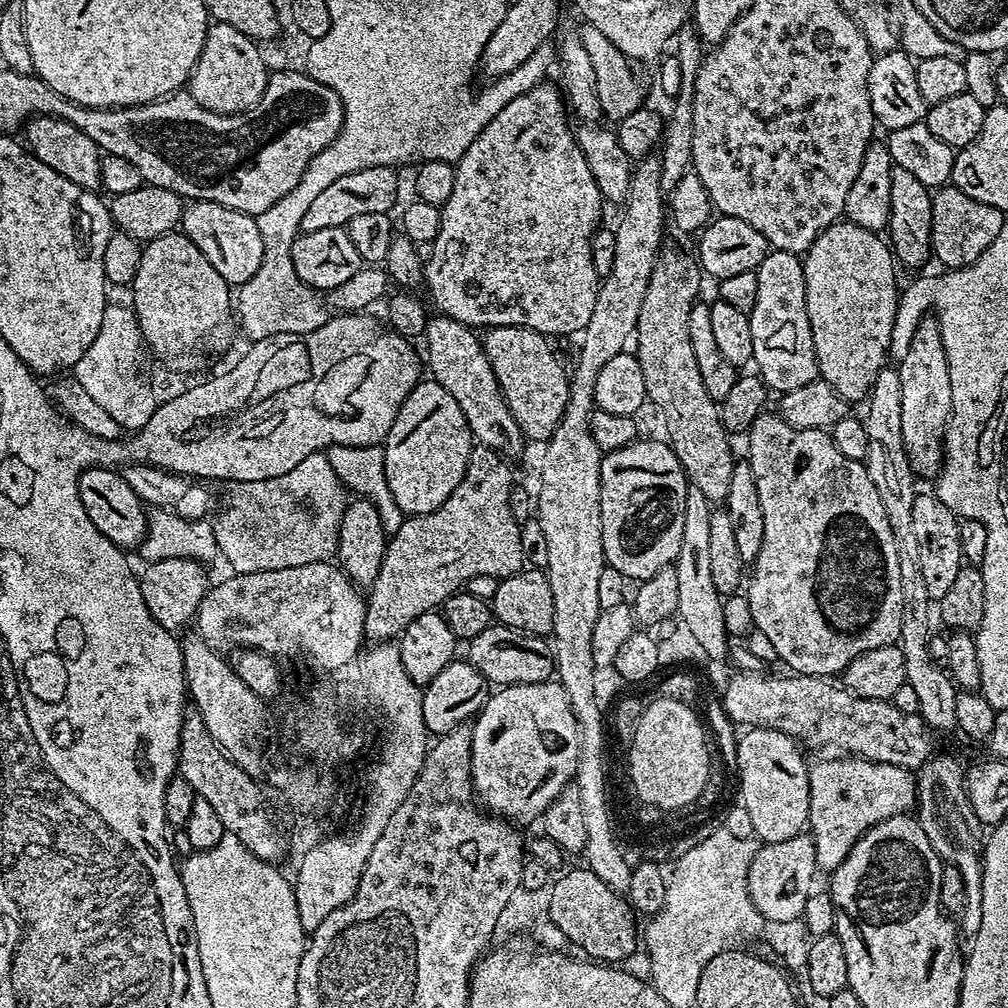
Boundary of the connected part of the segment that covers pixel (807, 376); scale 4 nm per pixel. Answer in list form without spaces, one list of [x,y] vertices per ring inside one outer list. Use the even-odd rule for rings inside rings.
[[[772,250],[755,273],[758,291],[754,306],[749,312],[755,371],[773,393],[776,391],[776,394],[783,394],[798,390],[798,386],[814,382],[820,374],[813,331],[810,330],[809,314],[806,310],[803,261],[793,252]]]

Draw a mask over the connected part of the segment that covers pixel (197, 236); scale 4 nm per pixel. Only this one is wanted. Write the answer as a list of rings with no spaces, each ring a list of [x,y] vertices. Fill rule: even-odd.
[[[193,200],[185,203],[184,215],[181,216],[179,227],[184,235],[206,254],[206,262],[222,274],[229,286],[245,284],[262,266],[262,234],[258,234],[258,222],[255,216],[230,210],[230,206],[222,206],[209,200]]]

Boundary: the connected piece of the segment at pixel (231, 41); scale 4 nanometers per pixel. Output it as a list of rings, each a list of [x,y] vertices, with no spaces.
[[[226,22],[209,23],[202,54],[198,54],[198,62],[188,76],[187,92],[192,95],[194,102],[198,102],[198,106],[214,110],[214,114],[229,116],[250,110],[258,98],[262,98],[270,75],[263,62],[261,49],[257,41]]]

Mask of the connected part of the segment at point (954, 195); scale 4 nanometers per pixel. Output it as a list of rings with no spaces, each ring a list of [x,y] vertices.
[[[945,186],[932,192],[932,256],[940,259],[945,269],[959,270],[970,266],[980,257],[982,250],[998,238],[1005,213],[994,206],[974,202],[954,186]]]

